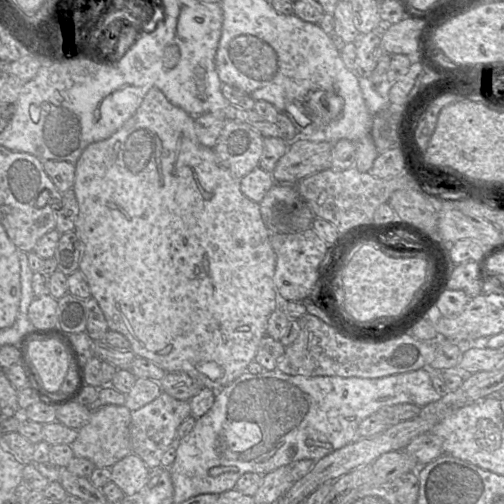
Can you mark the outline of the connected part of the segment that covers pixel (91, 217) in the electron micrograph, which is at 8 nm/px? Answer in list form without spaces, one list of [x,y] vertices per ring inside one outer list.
[[[151,88],[145,95],[141,105],[133,116],[129,118],[124,125],[109,138],[90,144],[81,154],[75,164],[75,168],[76,171],[73,191],[78,201],[79,213],[76,219],[74,231],[76,231],[79,239],[81,240],[81,260],[79,270],[84,275],[90,287],[91,296],[96,299],[104,314],[109,330],[116,331],[124,335],[130,342],[130,349],[137,357],[142,357],[152,361],[157,366],[164,369],[167,373],[184,372],[201,383],[205,388],[210,388],[216,392],[245,373],[248,365],[255,359],[262,338],[267,335],[268,319],[270,315],[277,309],[277,307],[279,307],[278,292],[274,284],[276,254],[271,246],[270,231],[263,222],[259,203],[253,202],[242,193],[240,189],[240,179],[235,178],[221,163],[214,149],[206,147],[199,142],[195,132],[194,117],[169,102],[169,100],[158,88]]]

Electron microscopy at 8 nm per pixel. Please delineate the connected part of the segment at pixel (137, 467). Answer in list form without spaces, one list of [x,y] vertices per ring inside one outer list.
[[[134,453],[124,457],[110,469],[111,481],[127,496],[140,491],[146,484],[150,473],[150,468]]]

